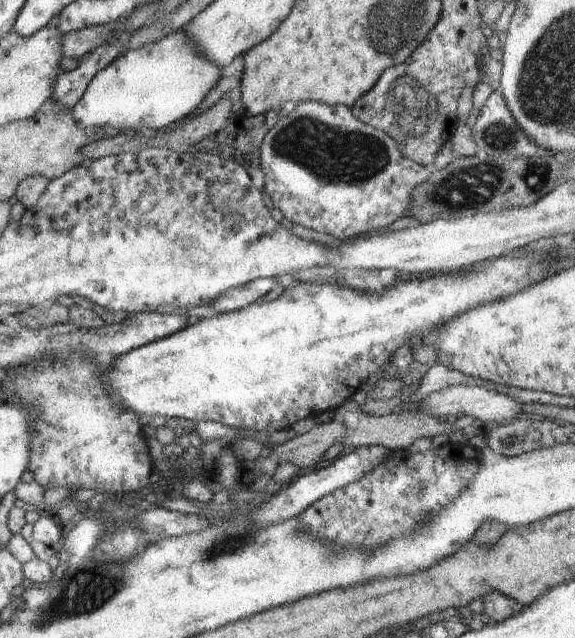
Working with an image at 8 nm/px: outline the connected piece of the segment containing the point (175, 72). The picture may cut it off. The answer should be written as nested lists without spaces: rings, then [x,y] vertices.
[[[182,28],[181,31],[166,35],[158,42],[119,56],[112,64],[97,72],[79,102],[72,108],[74,120],[81,127],[113,126],[118,128],[119,132],[137,130],[141,124],[147,124],[149,128],[157,128],[157,130],[167,129],[169,124],[187,115],[193,115],[221,76],[221,69],[211,65],[194,48],[194,45],[186,40]]]

